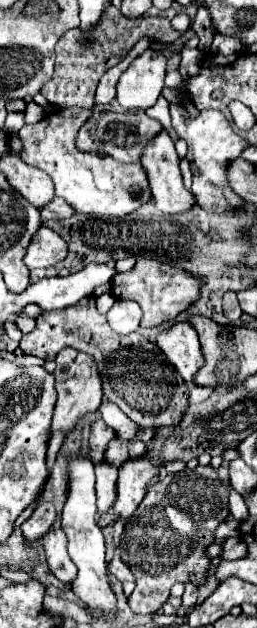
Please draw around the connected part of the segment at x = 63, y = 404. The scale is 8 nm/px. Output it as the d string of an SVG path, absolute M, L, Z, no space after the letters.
M64 348L58 356L56 356L56 392L58 392L58 402L54 408L54 418L52 418L52 428L50 434L70 434L78 420L88 414L88 412L96 412L100 402L102 402L102 382L98 376L94 359L92 356L78 352L74 348Z

